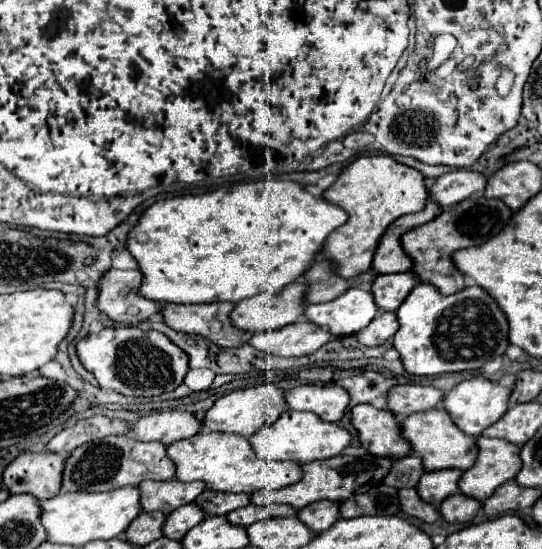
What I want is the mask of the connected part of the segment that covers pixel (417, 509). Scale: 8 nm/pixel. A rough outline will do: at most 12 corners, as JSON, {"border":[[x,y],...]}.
{"border":[[417,488],[399,490],[403,512],[435,522],[439,510],[419,498]]}

